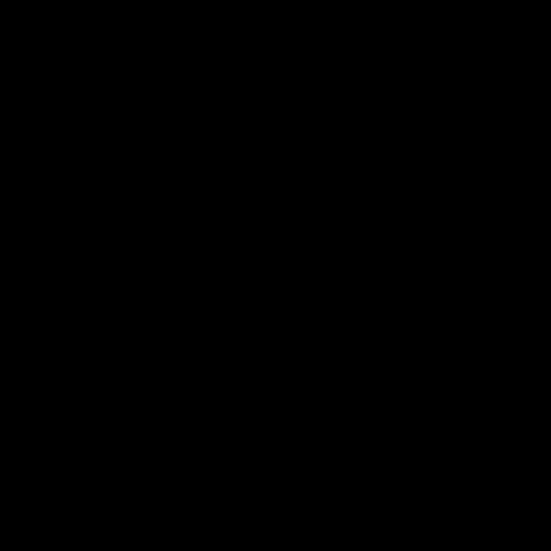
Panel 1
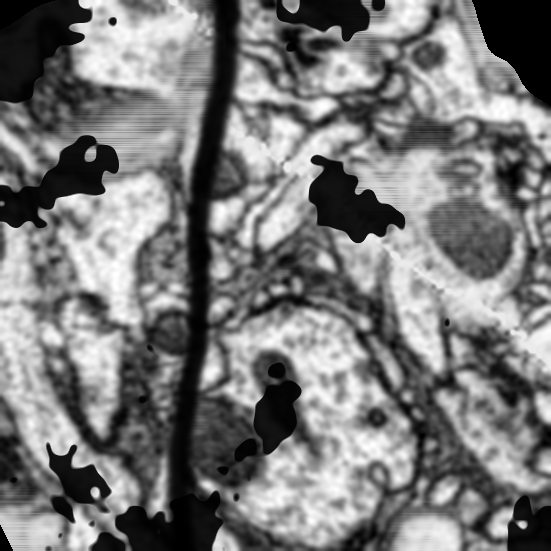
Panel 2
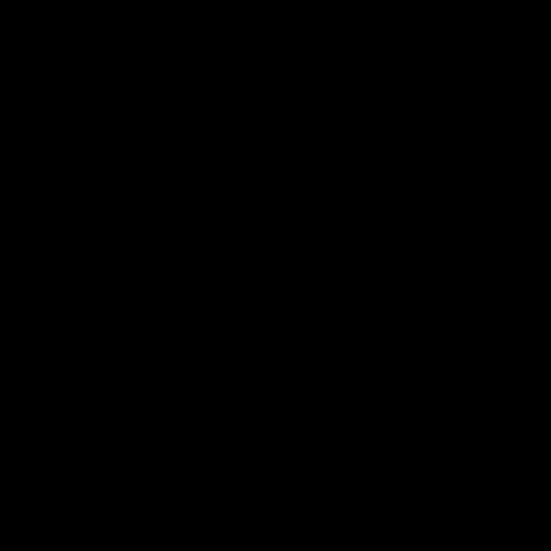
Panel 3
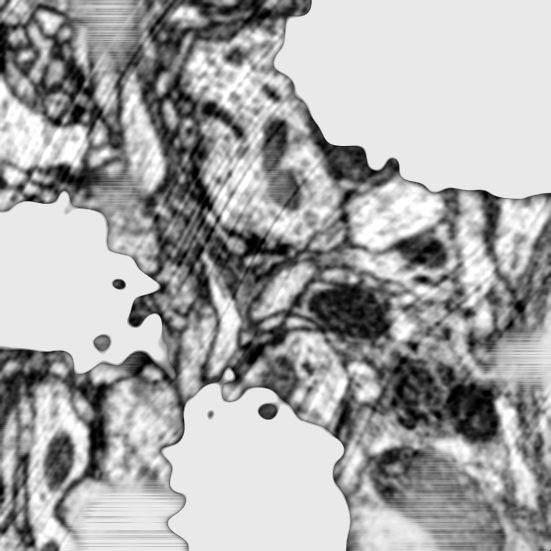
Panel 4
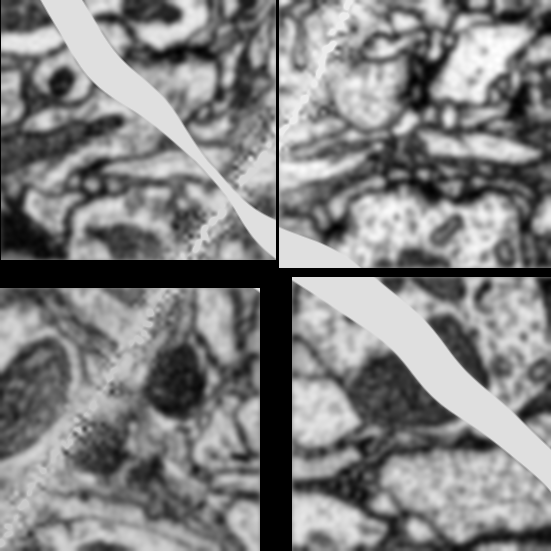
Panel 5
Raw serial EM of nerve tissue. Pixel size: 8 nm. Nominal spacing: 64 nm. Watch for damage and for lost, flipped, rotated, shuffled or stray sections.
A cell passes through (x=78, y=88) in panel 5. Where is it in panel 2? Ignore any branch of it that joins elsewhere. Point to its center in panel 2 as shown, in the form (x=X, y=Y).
(x=390, y=10)

